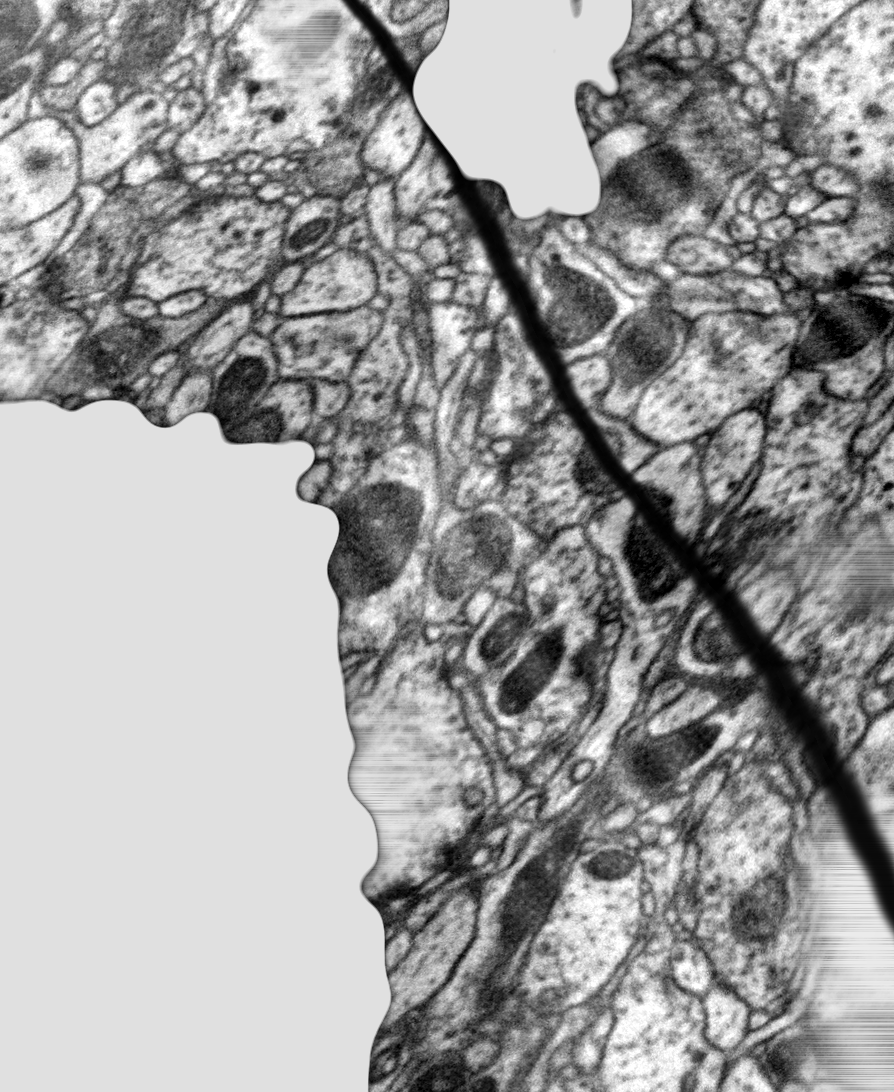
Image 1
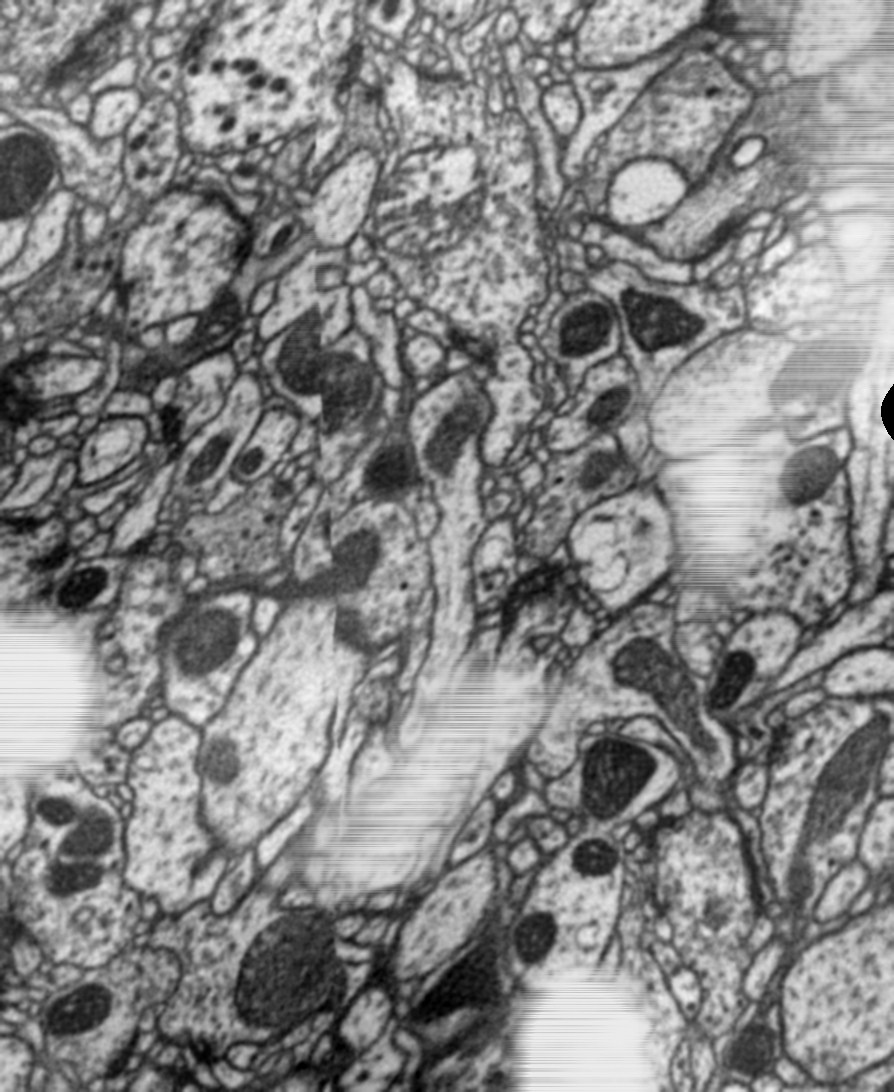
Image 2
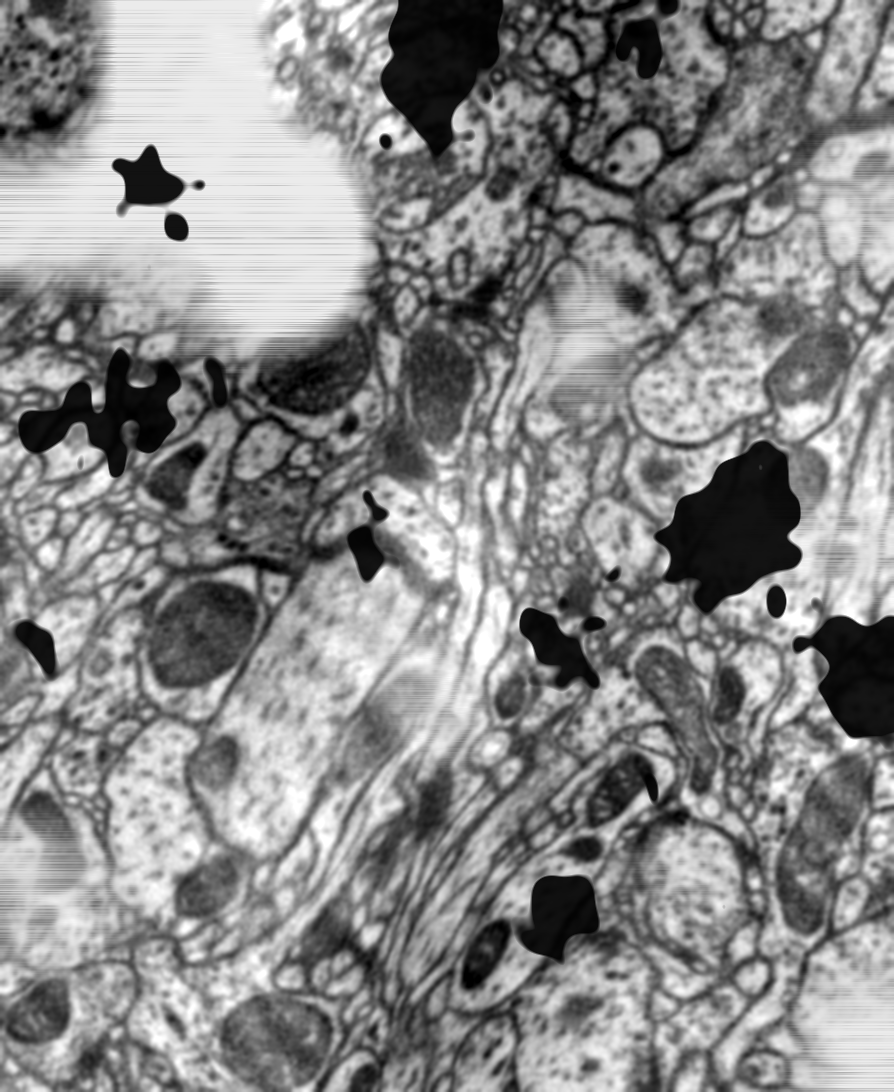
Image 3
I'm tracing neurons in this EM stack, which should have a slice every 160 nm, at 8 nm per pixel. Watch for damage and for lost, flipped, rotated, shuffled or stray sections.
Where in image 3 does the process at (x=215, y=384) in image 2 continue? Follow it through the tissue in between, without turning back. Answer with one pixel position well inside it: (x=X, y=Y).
(x=174, y=404)

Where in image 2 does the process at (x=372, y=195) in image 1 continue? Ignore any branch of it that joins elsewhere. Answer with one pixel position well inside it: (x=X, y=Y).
(x=379, y=329)

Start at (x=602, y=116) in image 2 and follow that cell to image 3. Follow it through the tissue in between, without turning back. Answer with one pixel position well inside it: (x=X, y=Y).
(x=592, y=32)

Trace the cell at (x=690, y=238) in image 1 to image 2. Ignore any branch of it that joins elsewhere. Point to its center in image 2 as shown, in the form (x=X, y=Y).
(x=616, y=246)

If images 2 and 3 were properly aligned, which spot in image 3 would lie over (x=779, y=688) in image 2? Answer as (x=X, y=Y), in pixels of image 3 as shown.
(x=771, y=705)

